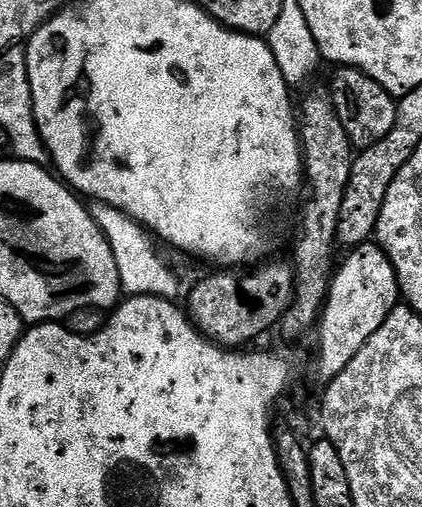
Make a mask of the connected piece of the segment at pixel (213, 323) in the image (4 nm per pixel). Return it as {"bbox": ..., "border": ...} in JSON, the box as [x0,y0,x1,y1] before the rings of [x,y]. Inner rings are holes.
{"bbox":[186,261,296,351],"border":[[[271,261],[251,271],[212,271],[216,273],[202,278],[188,293],[186,312],[192,326],[203,337],[229,351],[251,346],[248,345],[251,341],[258,340],[275,325],[277,328],[292,305],[296,279],[289,262],[287,265],[284,261]]]}

